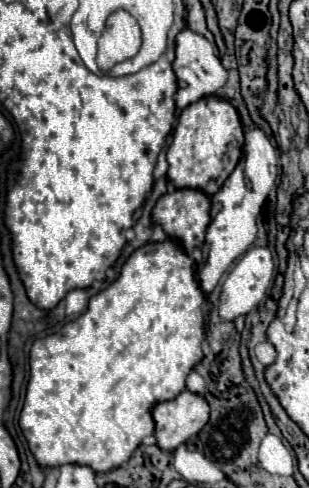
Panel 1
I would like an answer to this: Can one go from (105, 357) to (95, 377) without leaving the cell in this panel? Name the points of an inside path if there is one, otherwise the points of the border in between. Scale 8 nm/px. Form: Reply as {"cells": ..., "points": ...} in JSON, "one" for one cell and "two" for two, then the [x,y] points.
{"cells":"one","points":[[101,367]]}

